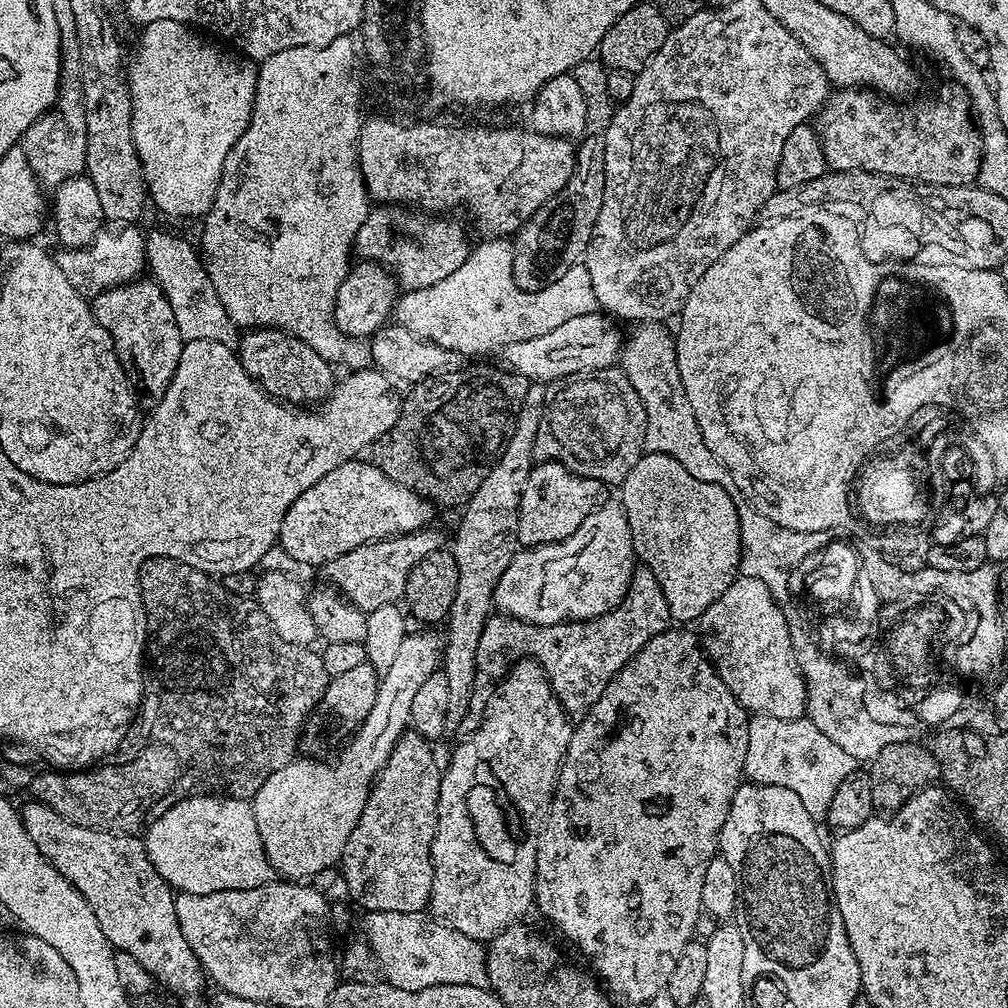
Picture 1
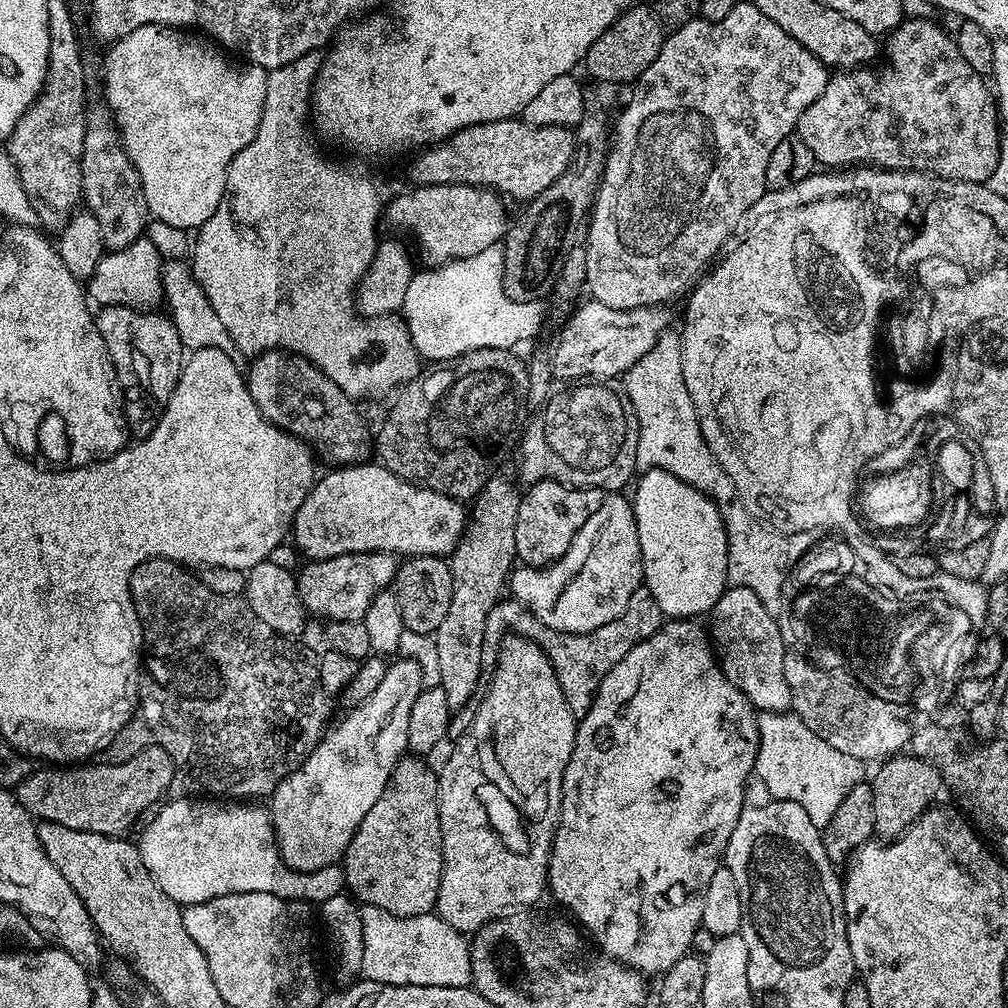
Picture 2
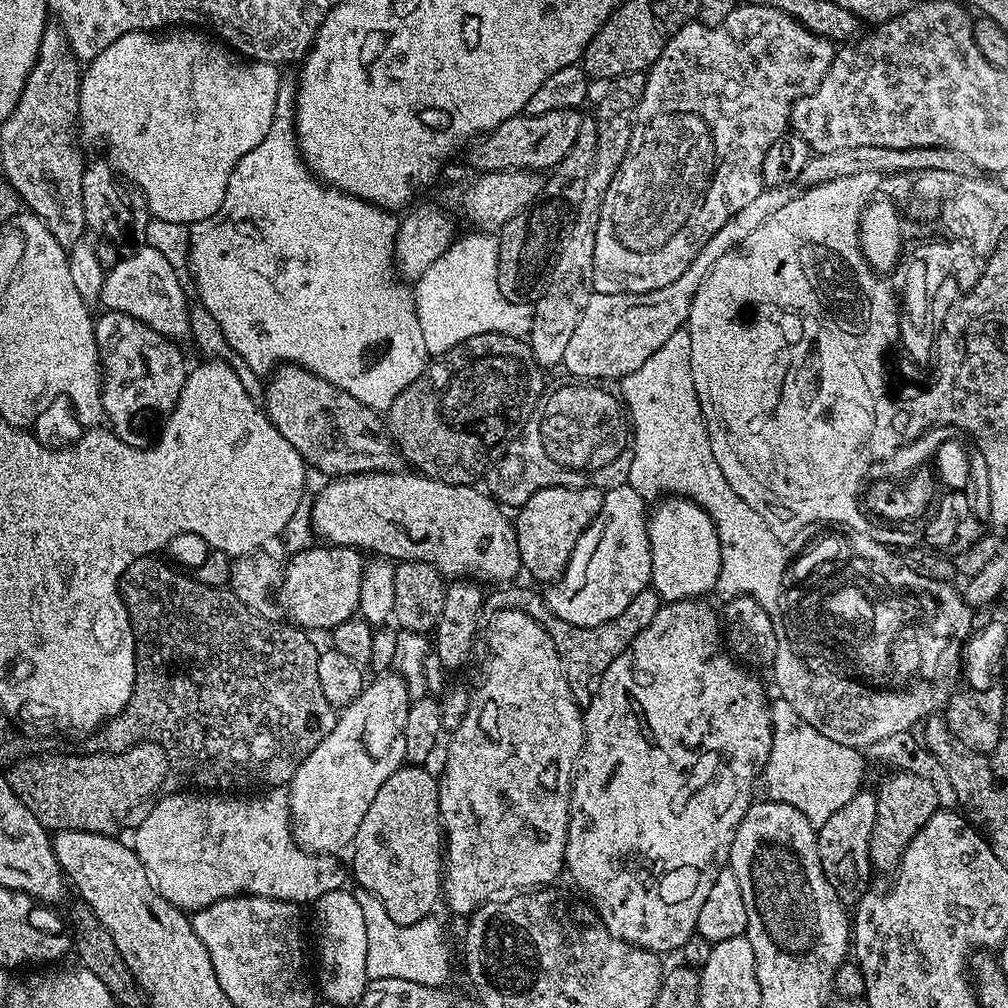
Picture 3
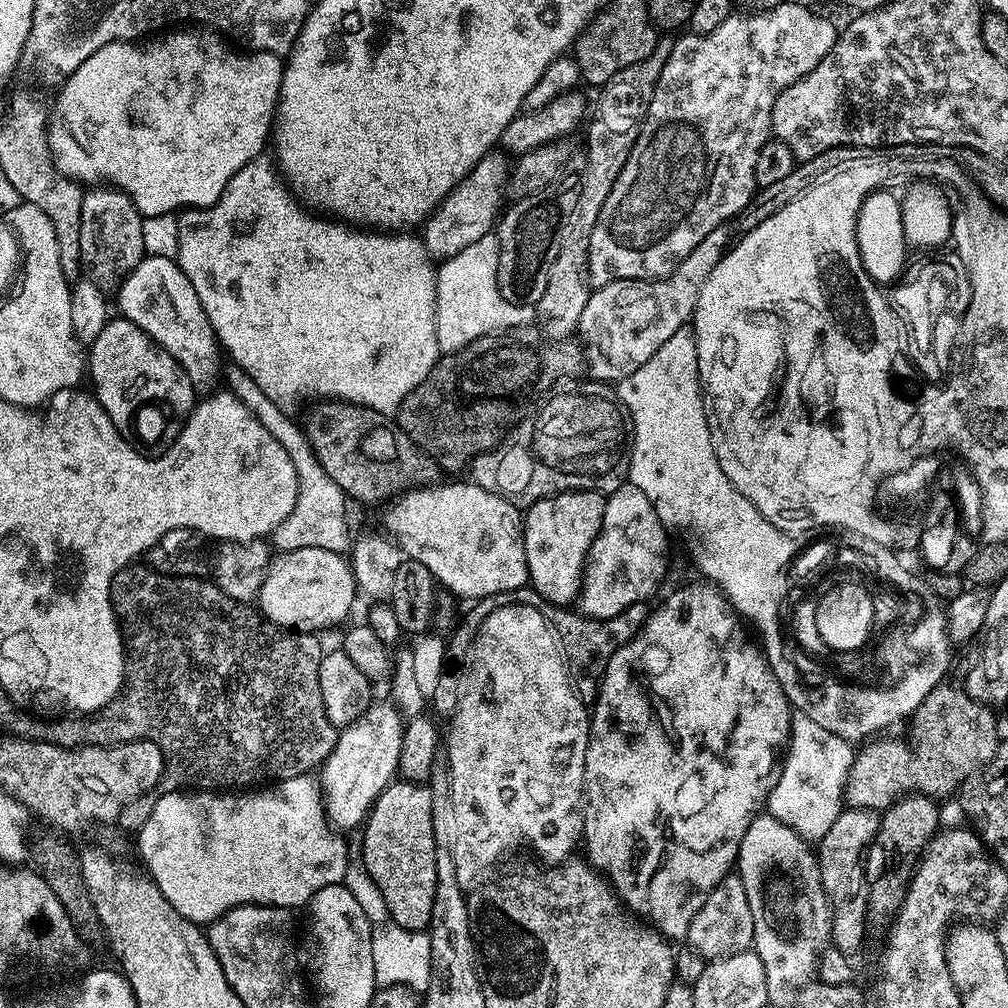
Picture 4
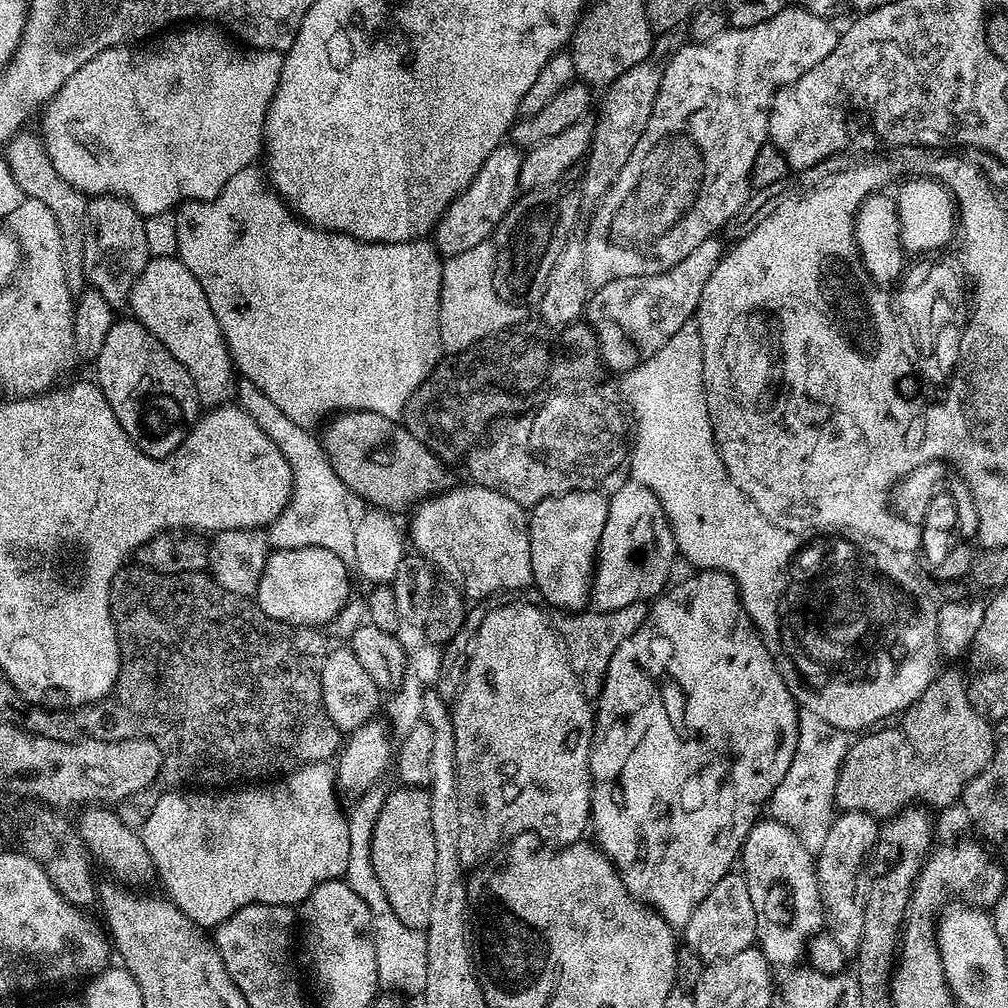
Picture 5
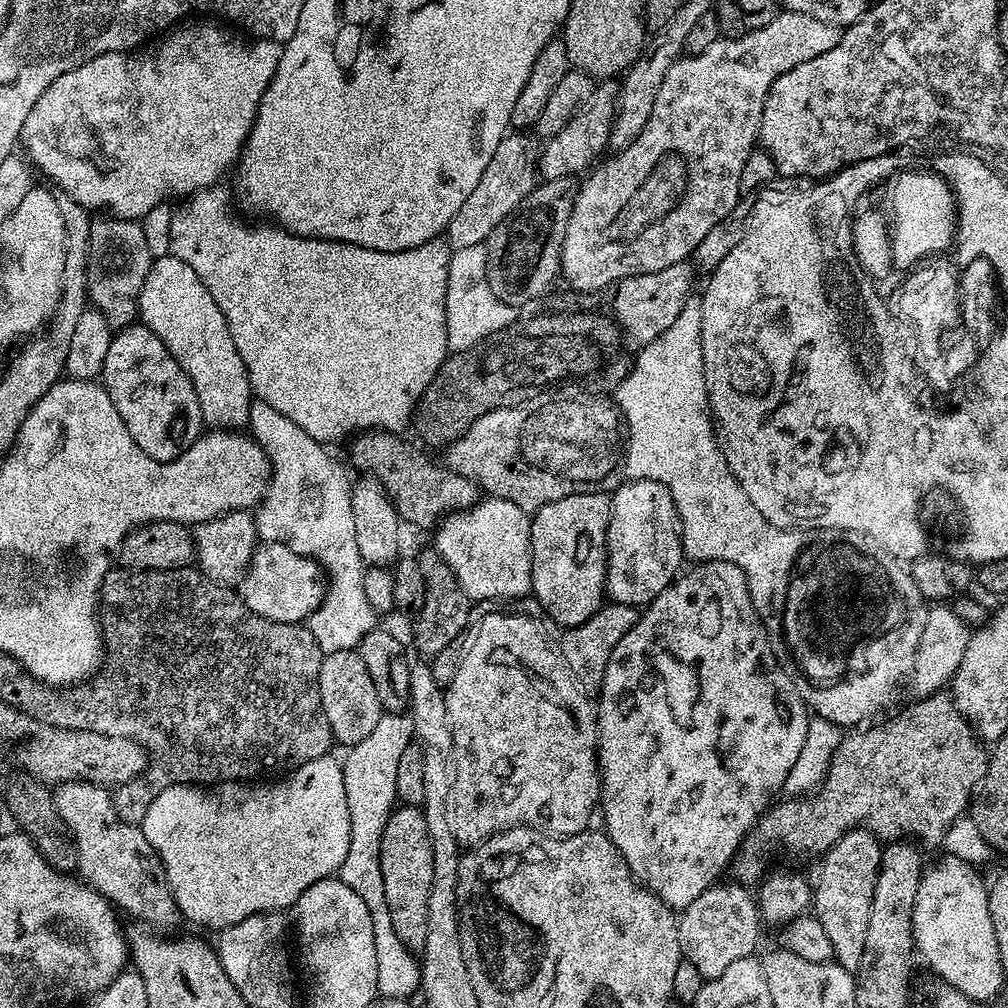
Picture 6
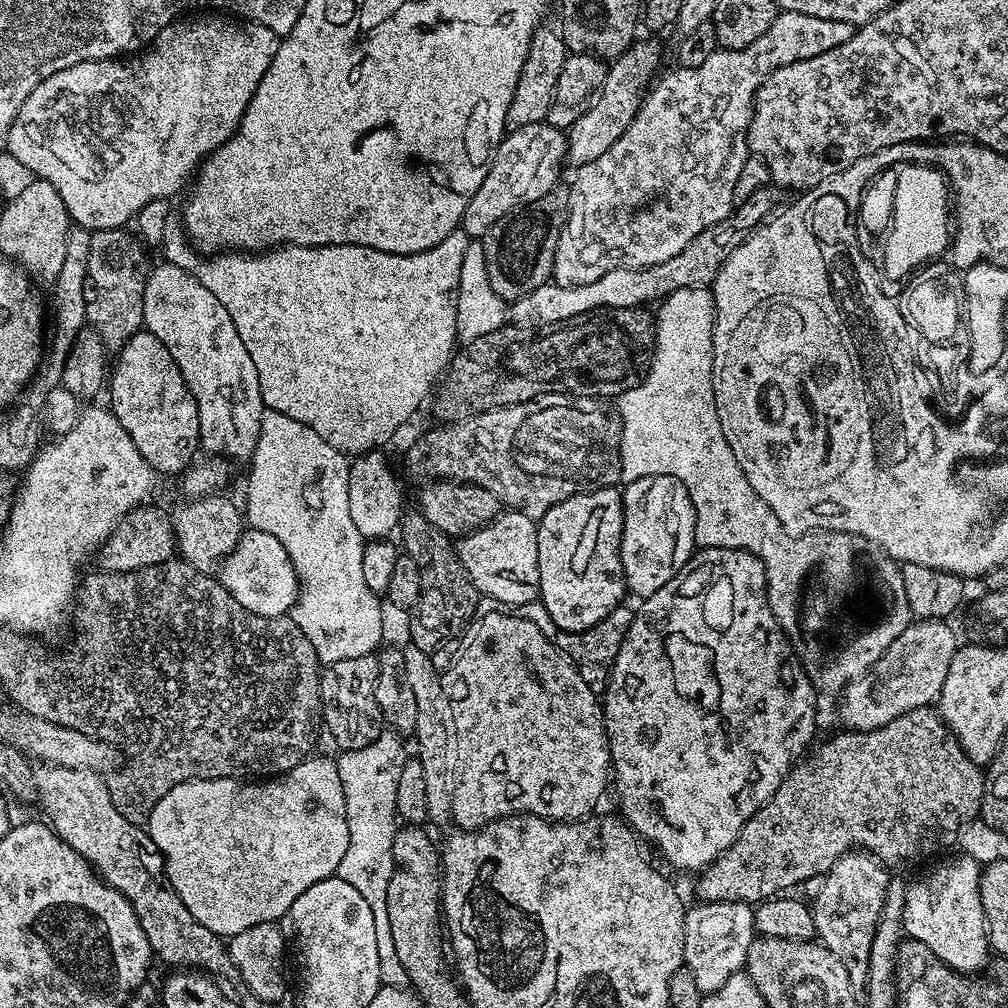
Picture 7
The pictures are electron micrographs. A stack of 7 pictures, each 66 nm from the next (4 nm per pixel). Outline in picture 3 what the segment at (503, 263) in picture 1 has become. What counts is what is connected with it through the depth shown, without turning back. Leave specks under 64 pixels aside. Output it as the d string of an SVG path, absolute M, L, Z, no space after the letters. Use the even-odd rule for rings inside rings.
M472 234L456 238L437 261L433 262L414 284L414 299L418 322L422 326L422 338L426 342L429 357L435 358L449 352L454 346L475 336L500 332L503 336L523 337L532 326L533 309L527 304L511 304L502 298L498 290L498 250L500 238L496 234Z

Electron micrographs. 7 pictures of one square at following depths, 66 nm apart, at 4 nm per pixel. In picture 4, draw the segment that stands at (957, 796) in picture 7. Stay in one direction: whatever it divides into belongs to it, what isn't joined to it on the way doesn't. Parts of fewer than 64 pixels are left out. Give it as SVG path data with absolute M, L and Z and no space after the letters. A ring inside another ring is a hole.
M941 682L912 713L910 717L912 748L907 748L900 740L876 738L865 743L861 747L865 748L862 750L860 748L855 753L853 765L849 770L848 782L844 789L845 801L851 807L883 810L890 807L893 801L899 799L900 796L908 793L941 798L940 796L946 795L947 792L954 791L953 793L955 793L973 773L983 769L985 764L990 763L996 757L1002 737L1000 737L999 730L996 729L996 716L992 713L995 711L989 705L970 698L963 687L955 688L954 685L948 683Z

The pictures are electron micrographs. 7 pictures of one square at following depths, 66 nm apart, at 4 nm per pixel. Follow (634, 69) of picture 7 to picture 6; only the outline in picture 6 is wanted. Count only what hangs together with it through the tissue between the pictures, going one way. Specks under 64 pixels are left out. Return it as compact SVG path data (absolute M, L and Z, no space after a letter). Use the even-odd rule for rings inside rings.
M612 82L597 83L596 93L592 96L587 108L574 114L574 118L570 118L570 122L566 122L566 126L562 126L562 130L558 130L556 136L547 137L546 143L539 153L539 175L544 180L557 180L563 176L579 177L581 174L587 173L605 155L603 152L606 152L608 148L612 124L616 121L617 107L617 85Z

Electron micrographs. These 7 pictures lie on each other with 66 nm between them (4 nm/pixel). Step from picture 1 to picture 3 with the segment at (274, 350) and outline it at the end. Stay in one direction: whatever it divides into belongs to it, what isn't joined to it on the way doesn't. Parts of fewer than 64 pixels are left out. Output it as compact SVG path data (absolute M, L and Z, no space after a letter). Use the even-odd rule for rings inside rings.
M296 364L279 365L267 377L262 395L262 407L268 413L268 421L298 450L305 465L325 472L325 477L339 478L342 476L357 476L367 472L398 472L402 468L402 457L396 441L386 431L385 421L377 409L358 402L346 390L326 382L320 376L315 376L310 370L299 368Z

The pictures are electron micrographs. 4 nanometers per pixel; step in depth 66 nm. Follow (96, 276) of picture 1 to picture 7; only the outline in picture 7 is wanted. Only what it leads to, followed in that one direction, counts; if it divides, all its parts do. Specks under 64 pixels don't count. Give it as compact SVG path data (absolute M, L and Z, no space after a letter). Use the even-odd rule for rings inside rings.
M160 262L156 269L147 273L144 281L144 328L166 350L170 350L170 358L178 362L178 370L182 370L182 378L194 394L194 402L198 406L198 422L200 423L200 448L212 453L216 458L229 458L247 461L256 448L258 430L262 426L262 414L265 412L262 394L258 386L258 369L250 359L246 350L246 342L234 327L230 314L198 278L194 278L186 270L167 262Z

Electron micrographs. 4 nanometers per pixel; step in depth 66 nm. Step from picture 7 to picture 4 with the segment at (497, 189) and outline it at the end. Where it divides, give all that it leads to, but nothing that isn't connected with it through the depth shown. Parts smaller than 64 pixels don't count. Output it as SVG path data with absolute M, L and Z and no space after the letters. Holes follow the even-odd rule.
M491 152L483 156L475 164L474 170L460 180L448 193L447 199L441 201L426 218L422 226L422 245L431 259L443 262L493 231L498 218L496 187L503 185L508 172L508 162L504 159L505 155L500 152Z

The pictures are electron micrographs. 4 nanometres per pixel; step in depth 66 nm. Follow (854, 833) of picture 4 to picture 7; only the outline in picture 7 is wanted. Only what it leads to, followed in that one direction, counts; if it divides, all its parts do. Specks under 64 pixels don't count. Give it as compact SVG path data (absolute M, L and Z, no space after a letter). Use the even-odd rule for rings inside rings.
M863 850L846 853L819 881L820 889L810 900L816 936L819 943L846 966L853 993L860 994L868 987L868 959L870 946L880 921L880 911L886 898L890 879L889 869Z

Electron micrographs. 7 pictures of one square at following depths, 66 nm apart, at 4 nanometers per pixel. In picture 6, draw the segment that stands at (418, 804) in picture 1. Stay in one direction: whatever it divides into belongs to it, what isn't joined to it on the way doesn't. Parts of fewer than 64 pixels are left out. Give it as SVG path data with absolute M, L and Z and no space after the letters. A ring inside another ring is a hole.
M416 806L397 807L382 830L380 847L382 862L382 886L386 886L386 906L390 910L390 922L394 922L394 934L408 949L423 949L426 942L426 906L430 902L430 886L434 882L434 850L430 846L430 830L426 830L426 818Z

